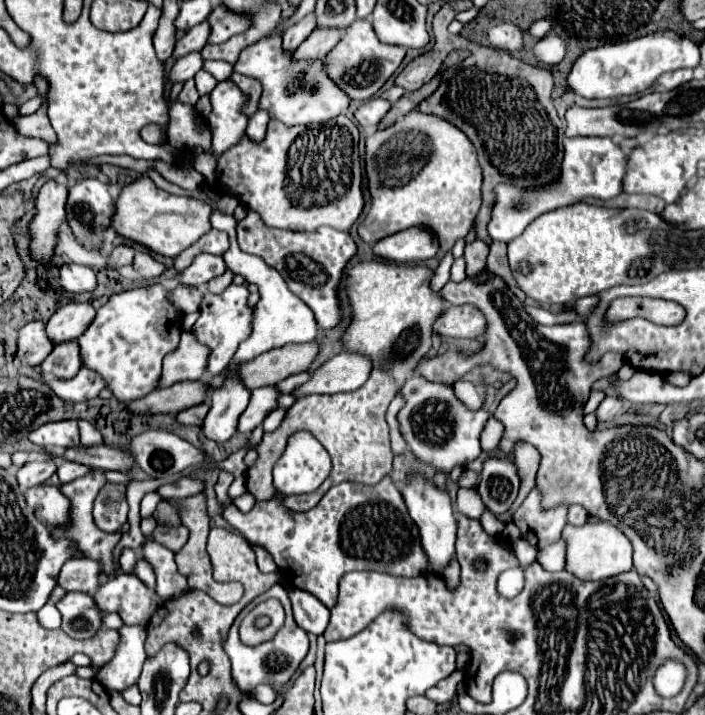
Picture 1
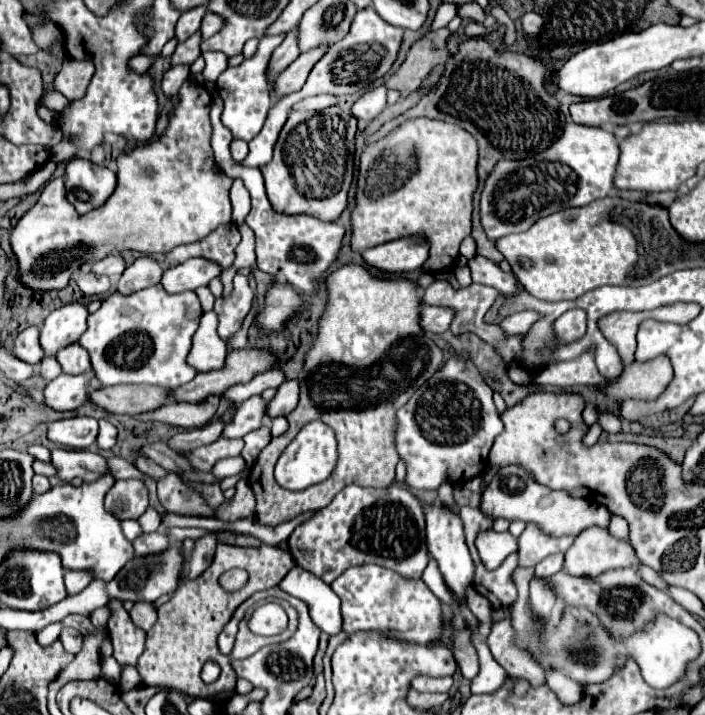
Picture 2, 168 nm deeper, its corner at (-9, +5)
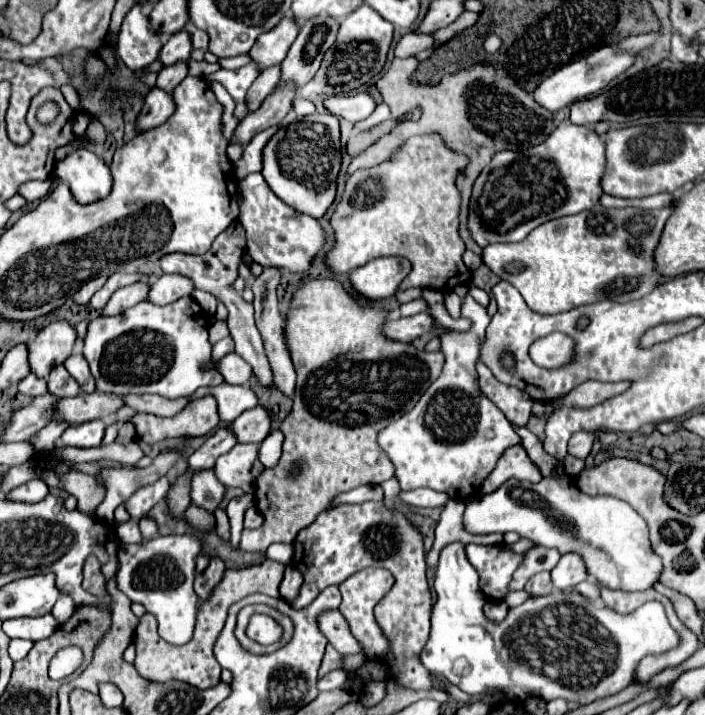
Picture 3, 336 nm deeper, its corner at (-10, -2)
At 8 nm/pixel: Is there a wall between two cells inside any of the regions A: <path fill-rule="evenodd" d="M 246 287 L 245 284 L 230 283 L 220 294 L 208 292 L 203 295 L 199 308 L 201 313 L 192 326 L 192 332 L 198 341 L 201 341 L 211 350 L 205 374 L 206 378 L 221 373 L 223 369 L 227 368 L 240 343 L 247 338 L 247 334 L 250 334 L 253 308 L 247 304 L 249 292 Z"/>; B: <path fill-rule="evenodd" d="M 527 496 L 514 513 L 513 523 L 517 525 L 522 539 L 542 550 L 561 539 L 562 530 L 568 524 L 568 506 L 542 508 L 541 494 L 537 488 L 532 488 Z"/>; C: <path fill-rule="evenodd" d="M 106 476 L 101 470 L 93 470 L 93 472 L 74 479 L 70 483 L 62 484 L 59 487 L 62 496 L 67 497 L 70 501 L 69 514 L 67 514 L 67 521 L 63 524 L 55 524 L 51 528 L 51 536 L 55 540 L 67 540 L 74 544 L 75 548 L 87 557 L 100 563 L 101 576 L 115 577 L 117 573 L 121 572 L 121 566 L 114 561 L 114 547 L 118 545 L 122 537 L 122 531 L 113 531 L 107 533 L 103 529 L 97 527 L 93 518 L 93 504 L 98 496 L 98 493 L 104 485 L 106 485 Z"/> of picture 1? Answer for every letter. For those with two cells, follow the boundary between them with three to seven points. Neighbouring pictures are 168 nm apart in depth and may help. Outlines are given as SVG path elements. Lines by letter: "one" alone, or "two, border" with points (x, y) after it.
A: one
B: one
C: one

